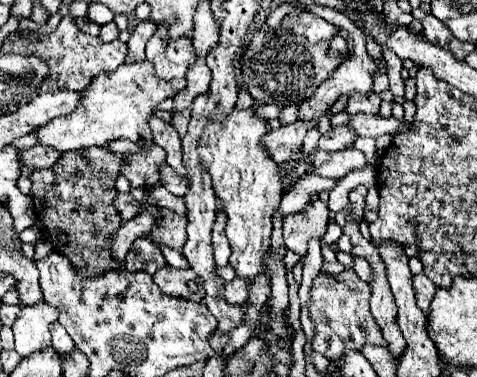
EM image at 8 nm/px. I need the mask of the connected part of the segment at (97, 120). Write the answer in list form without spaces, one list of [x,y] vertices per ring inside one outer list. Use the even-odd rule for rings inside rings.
[[[148,60],[140,64],[124,64],[116,72],[98,74],[90,80],[88,88],[84,88],[84,100],[76,104],[74,112],[34,130],[38,144],[54,148],[56,152],[64,154],[78,148],[90,146],[104,146],[110,140],[126,138],[134,144],[148,148],[152,144],[152,132],[148,128],[148,118],[154,114],[156,104],[166,98],[172,98],[178,90],[186,86],[186,80],[160,80],[154,74],[154,68]]]

